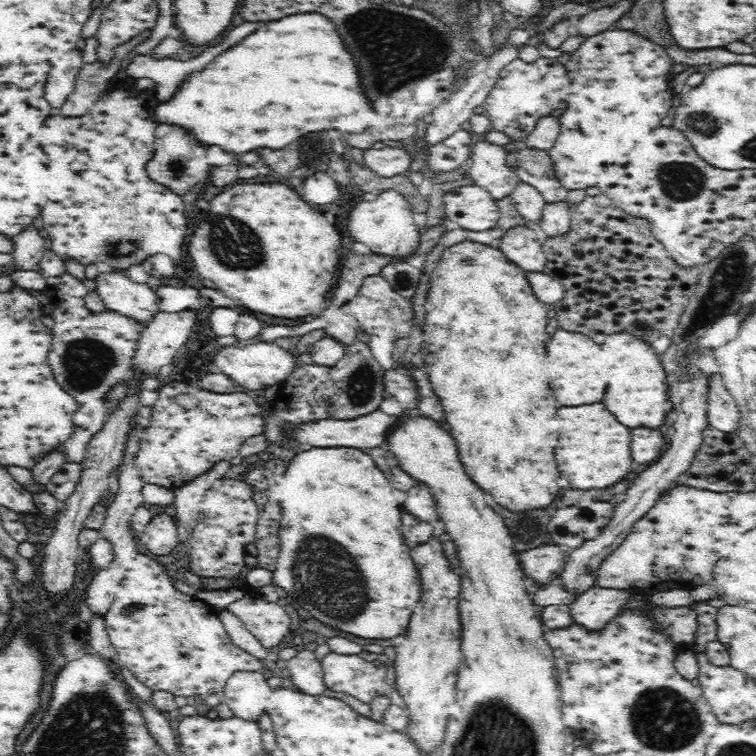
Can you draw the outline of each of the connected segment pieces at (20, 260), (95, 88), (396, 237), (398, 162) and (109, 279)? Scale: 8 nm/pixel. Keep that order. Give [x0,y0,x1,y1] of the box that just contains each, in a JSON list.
[[9,224,46,275],[53,28,150,118],[346,188,418,255],[363,146,412,176],[94,272,158,325]]

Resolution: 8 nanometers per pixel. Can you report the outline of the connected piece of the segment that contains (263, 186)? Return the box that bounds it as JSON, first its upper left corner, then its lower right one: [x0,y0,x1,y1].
[184,182,340,319]

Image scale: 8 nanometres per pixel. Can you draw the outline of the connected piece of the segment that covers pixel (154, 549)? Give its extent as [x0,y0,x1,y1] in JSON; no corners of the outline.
[135,514,178,556]

